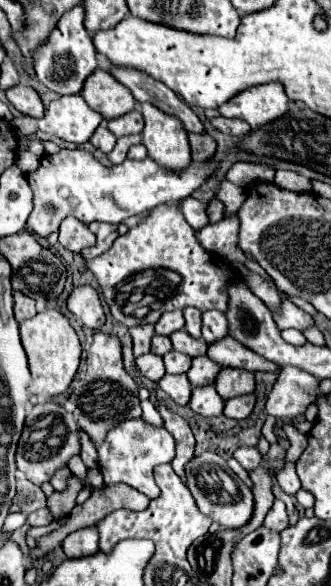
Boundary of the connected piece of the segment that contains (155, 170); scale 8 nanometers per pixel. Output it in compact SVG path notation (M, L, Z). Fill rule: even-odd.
M60 150L58 154L44 156L38 170L28 174L28 184L34 192L34 210L26 226L32 234L44 238L56 232L66 216L74 216L84 224L120 224L130 216L150 212L158 204L180 202L192 196L192 192L198 190L216 170L216 158L210 158L200 166L190 164L188 170L164 170L148 156L144 160L126 160L124 164L106 168L86 150ZM48 204L54 208L52 212L46 208Z

